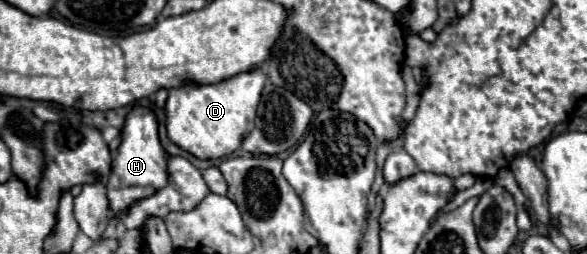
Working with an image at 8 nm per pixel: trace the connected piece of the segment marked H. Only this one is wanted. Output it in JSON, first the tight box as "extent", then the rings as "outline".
{"extent":[107,107,167,215],"outline":[[[133,107],[127,115],[123,127],[123,139],[113,159],[113,171],[107,177],[107,197],[109,207],[115,215],[123,215],[143,197],[151,197],[151,193],[163,189],[167,185],[167,153],[163,151],[157,135],[157,119],[153,111]]]}

